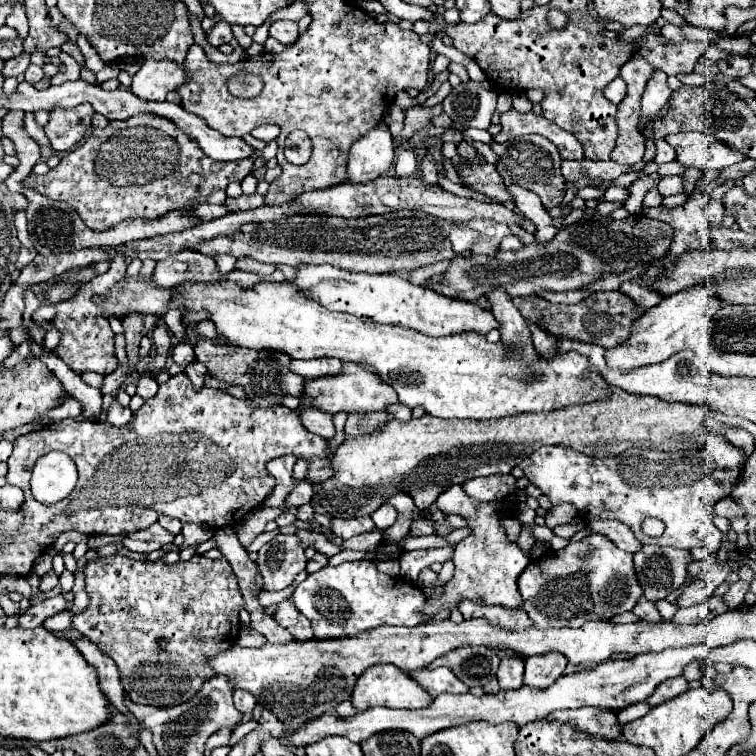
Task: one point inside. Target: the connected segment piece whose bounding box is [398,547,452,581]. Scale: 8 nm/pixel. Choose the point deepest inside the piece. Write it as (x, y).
(412, 562)

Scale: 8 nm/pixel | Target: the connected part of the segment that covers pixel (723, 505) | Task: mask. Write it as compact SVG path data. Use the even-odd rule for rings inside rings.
M724 497L716 503L716 515L730 519L730 517L742 517L742 511L740 507L736 507L736 501L732 497Z

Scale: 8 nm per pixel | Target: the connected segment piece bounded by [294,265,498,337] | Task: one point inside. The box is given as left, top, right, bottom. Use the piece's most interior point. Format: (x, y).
(388, 299)

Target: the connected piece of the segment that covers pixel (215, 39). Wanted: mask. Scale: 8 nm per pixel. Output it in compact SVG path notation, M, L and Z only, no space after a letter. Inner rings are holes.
M216 23L208 33L206 33L206 41L212 45L212 47L220 47L222 43L230 43L232 39L232 29L228 23Z

